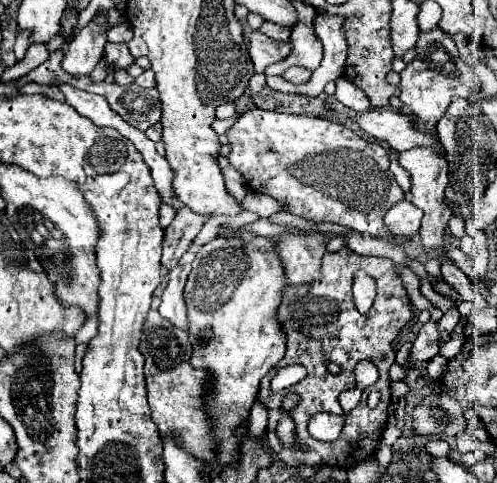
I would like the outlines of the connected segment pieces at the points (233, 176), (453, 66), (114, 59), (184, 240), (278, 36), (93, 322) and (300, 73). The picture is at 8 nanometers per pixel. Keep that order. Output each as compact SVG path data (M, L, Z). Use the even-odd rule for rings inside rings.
M227 166L227 168L223 168L221 172L223 172L223 178L225 178L227 192L233 194L239 202L243 202L247 190L249 190L249 184L247 184L247 180L243 178L243 174L239 174L233 166Z
M439 28L419 34L415 50L417 58L401 72L401 112L411 114L417 122L421 122L421 130L435 130L435 124L445 114L451 98L463 96L475 100L481 90L481 80L475 70L459 58L455 42L449 40L449 36L445 36Z
M109 42L105 46L105 54L107 54L107 62L115 64L117 68L129 68L135 62L135 58L131 56L127 44L111 44Z
M181 208L173 222L165 228L163 236L163 258L161 264L167 270L173 270L181 256L187 252L191 240L199 234L201 226L207 222L207 216L197 216L195 212L189 212L189 208Z
M265 22L265 24L261 26L261 32L263 32L265 36L273 38L273 40L283 40L283 42L287 42L287 40L291 38L289 28L281 28L281 26L277 26L277 24L269 24L269 22Z
M96 313L91 318L88 318L83 327L75 335L76 345L88 343L97 334L99 325L99 315Z
M295 66L295 68L287 68L283 74L281 74L287 82L293 82L293 84L303 84L311 78L311 70L303 68L303 66Z

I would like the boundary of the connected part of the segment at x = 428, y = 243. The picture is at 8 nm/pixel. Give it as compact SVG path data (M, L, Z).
M413 148L413 150L407 150L407 152L399 154L399 164L411 174L411 182L413 182L411 202L425 212L423 222L421 222L421 230L419 230L423 248L425 248L427 254L435 254L435 252L443 250L445 244L447 244L447 238L445 238L447 236L447 222L453 214L451 208L447 204L443 204L443 190L449 184L447 162L433 148Z

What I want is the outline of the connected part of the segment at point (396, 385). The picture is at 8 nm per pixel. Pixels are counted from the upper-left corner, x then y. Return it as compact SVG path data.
M391 382L391 404L397 404L407 392L409 386L405 382Z

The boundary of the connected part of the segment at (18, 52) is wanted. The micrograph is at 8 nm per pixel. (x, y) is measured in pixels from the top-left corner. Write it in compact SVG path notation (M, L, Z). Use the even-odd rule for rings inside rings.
M20 32L17 34L14 45L14 54L15 58L17 58L17 62L23 60L23 56L25 56L25 52L27 52L29 45L29 32Z

